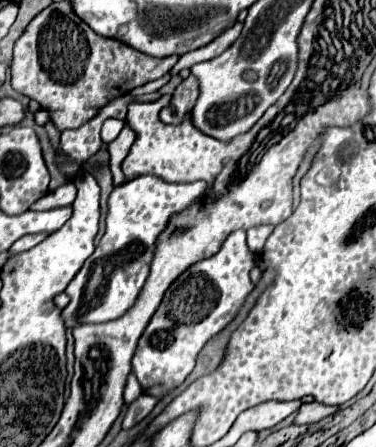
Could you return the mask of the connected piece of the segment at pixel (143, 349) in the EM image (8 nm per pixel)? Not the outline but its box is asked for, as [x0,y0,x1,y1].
[133,230,261,396]

